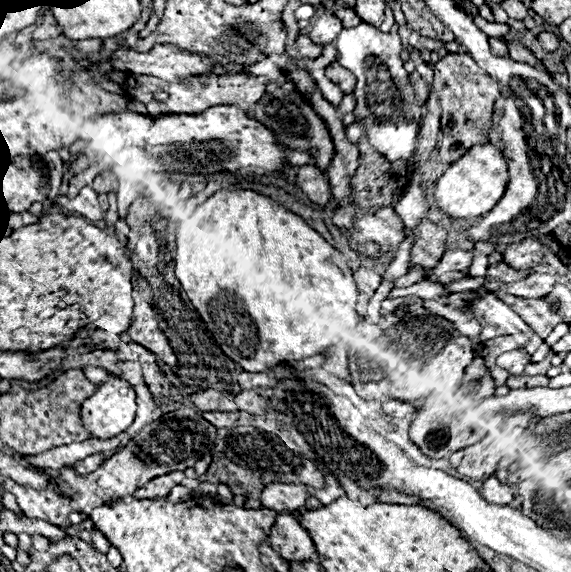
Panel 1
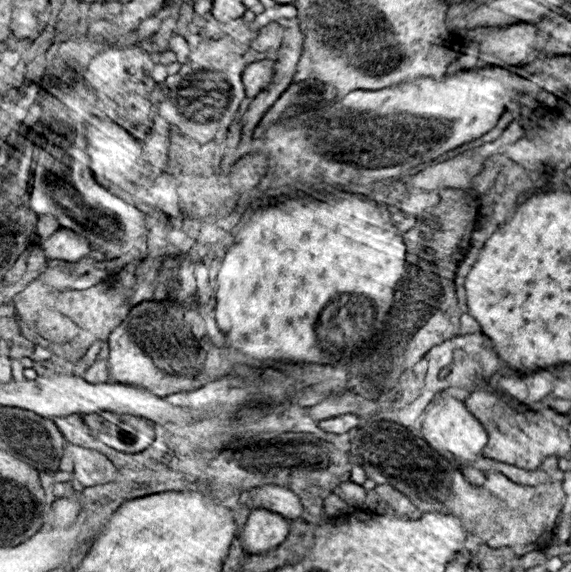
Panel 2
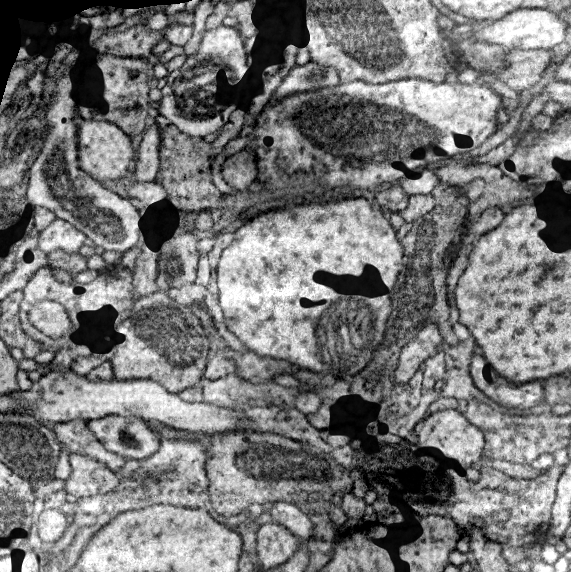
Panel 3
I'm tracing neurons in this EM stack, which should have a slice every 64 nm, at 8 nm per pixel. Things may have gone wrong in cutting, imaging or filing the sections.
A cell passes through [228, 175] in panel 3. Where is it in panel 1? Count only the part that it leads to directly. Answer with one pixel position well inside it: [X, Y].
[312, 182]

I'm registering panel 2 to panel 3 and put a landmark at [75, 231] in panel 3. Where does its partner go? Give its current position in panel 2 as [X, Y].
[78, 239]

